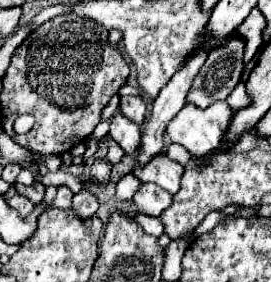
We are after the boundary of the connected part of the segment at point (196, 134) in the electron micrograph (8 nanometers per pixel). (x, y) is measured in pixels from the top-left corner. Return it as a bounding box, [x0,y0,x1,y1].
[165,100,231,158]

